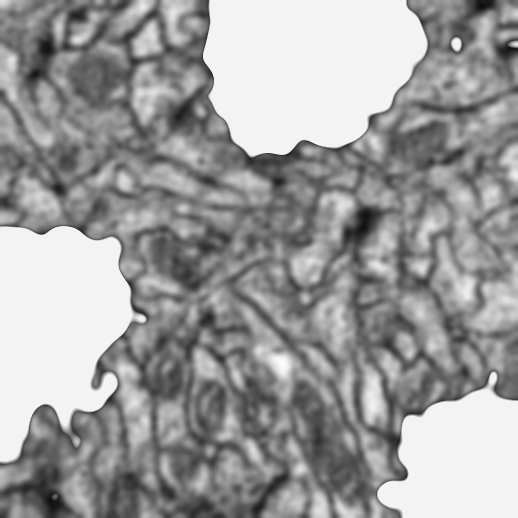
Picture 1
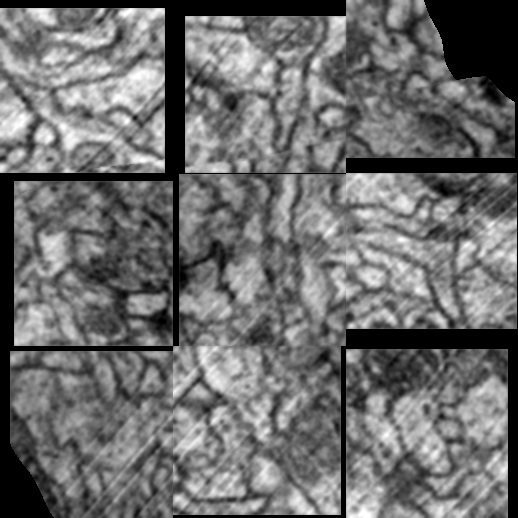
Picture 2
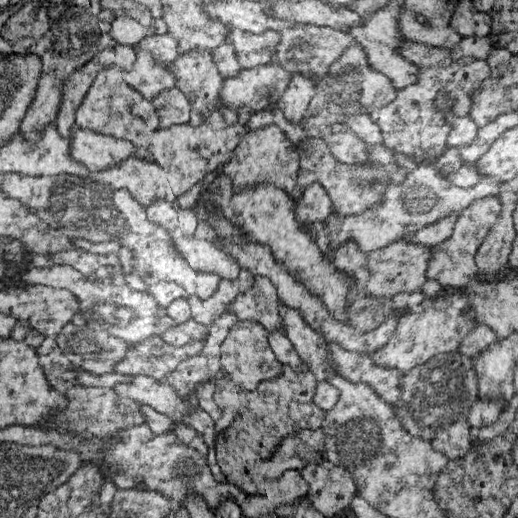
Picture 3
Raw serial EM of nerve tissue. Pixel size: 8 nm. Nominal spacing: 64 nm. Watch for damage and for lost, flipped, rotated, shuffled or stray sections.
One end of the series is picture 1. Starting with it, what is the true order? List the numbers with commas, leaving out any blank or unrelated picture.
1, 3, 2

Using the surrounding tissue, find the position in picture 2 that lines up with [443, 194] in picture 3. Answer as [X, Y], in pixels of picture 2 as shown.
[72, 144]

